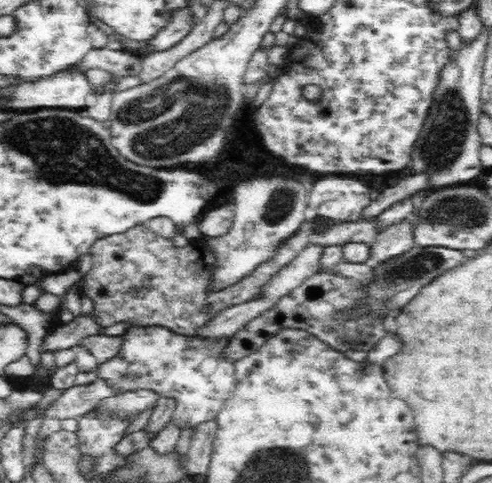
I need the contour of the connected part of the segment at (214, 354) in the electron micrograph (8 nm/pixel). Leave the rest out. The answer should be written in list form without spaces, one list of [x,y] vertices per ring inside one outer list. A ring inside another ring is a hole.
[[[131,326],[121,335],[121,345],[118,346],[118,351],[112,356],[113,358],[100,364],[97,379],[104,380],[105,384],[114,390],[115,395],[146,390],[160,398],[173,399],[175,410],[171,420],[172,424],[178,430],[195,429],[203,422],[215,420],[219,416],[219,412],[223,410],[223,404],[231,398],[233,390],[235,390],[237,361],[225,355],[225,350],[231,340],[233,337],[230,336],[186,336],[163,326]]]

